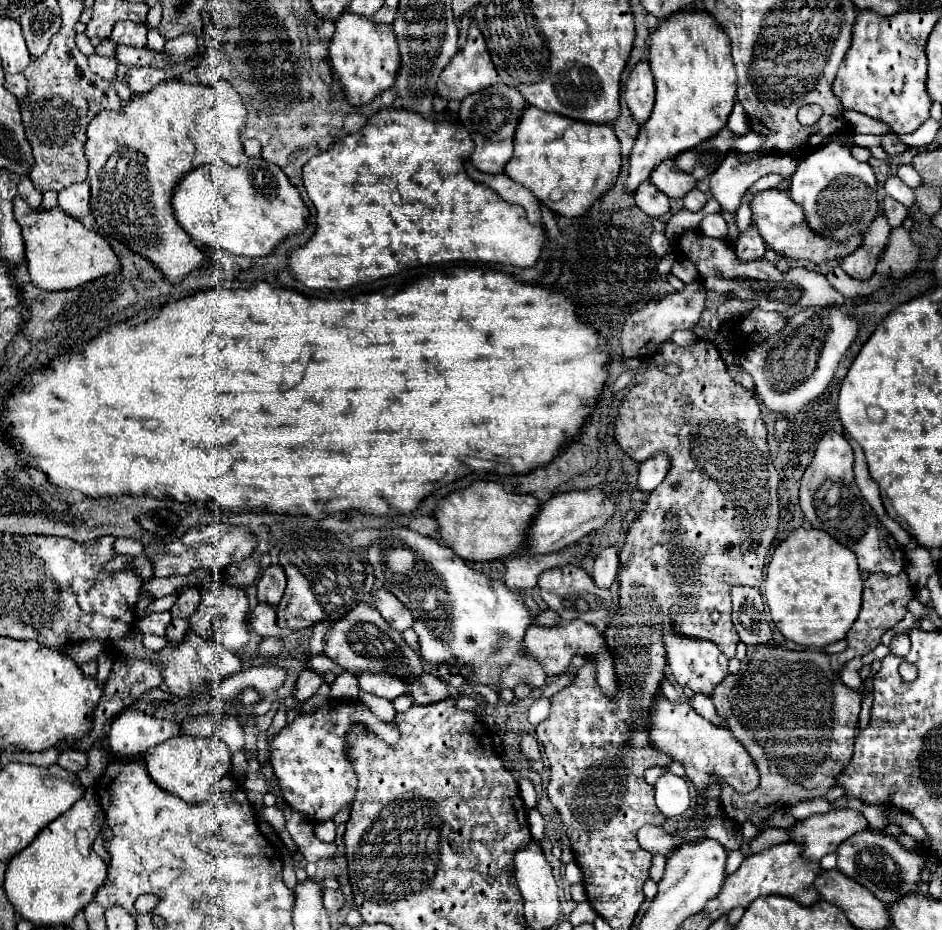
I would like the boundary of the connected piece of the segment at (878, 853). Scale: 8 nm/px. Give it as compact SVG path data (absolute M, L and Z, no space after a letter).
M862 830L844 840L836 848L838 870L848 878L866 886L878 900L890 904L904 896L904 892L916 892L916 882L920 880L920 868L926 864L924 856L918 852L908 852L896 844L892 836L882 836L872 830Z

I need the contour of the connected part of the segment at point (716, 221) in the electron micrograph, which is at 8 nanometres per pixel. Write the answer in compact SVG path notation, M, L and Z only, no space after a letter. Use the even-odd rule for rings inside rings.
M719 213L709 214L703 218L699 230L708 237L720 239L726 238L728 234L726 221Z

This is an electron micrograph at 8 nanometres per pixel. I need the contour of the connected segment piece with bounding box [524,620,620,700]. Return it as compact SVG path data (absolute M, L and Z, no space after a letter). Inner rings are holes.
M566 620L566 622L560 622L554 628L544 628L544 626L532 624L526 630L524 646L526 646L526 652L544 668L544 672L548 676L560 676L560 674L564 674L570 668L572 658L576 658L576 656L582 656L586 660L594 660L594 664L596 664L596 682L598 682L602 694L606 698L610 698L610 700L618 698L620 682L618 682L616 668L614 668L614 658L612 658L610 648L606 646L604 634L598 632L596 626L586 624L582 620Z

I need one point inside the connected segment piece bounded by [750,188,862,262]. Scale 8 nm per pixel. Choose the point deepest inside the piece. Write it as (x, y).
(781, 224)

